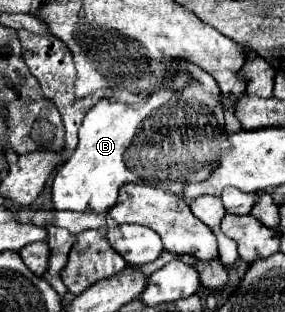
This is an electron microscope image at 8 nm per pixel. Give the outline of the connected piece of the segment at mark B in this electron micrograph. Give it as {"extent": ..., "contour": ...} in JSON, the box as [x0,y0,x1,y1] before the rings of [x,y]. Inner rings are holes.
{"extent":[51,60,231,212],"contour":[[[177,60],[177,66],[171,66],[169,72],[165,72],[165,84],[161,84],[157,92],[147,94],[147,92],[115,90],[111,98],[101,98],[87,112],[79,128],[79,144],[73,156],[67,162],[63,162],[57,170],[51,190],[55,210],[107,212],[115,204],[119,188],[129,182],[137,182],[137,184],[145,182],[149,186],[169,190],[175,196],[187,200],[183,196],[185,184],[201,182],[209,178],[209,172],[217,168],[221,156],[231,152],[219,92],[221,90],[217,88],[217,82],[207,72],[203,72],[195,64],[181,64],[181,60]],[[177,68],[185,68],[185,76],[189,76],[185,88],[179,90],[173,88],[173,72],[177,72]]]}

